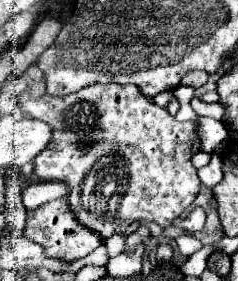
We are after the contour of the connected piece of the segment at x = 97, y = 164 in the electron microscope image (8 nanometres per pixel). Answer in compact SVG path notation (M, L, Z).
M91 84L91 86L85 86L81 88L79 92L75 94L69 94L69 96L47 96L43 94L41 98L31 98L29 92L25 92L21 96L23 100L23 110L31 116L31 118L37 118L37 120L43 120L47 124L51 124L53 128L53 138L49 142L49 146L35 158L35 174L39 180L61 180L69 186L69 194L67 194L67 200L71 204L71 210L75 212L77 220L81 224L85 224L89 230L97 232L101 238L109 238L113 234L125 234L127 226L131 222L139 222L139 220L153 220L157 222L161 228L167 228L173 224L175 218L179 218L189 206L191 202L195 200L199 188L201 188L201 182L197 178L197 168L191 164L191 156L199 150L199 142L197 142L197 134L195 134L195 124L193 122L179 122L175 120L175 116L171 116L165 108L157 106L155 102L147 100L141 96L139 88L135 88L135 84Z

